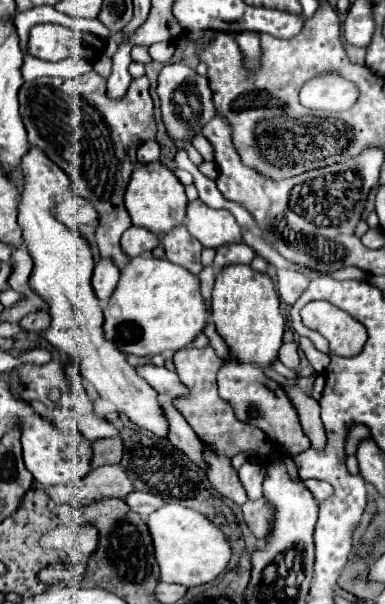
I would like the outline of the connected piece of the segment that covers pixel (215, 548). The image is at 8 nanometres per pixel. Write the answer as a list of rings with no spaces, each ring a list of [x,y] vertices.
[[[179,502],[167,503],[149,514],[147,528],[155,546],[155,560],[159,566],[159,580],[171,584],[183,584],[187,588],[207,584],[215,580],[231,558],[227,538],[211,524],[203,514],[179,506]]]

